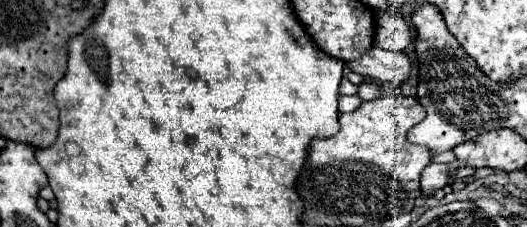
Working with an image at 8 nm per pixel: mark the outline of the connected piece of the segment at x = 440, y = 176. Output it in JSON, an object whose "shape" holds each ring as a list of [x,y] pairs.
{"shape":[[[431,163],[421,175],[421,189],[425,195],[433,195],[437,189],[443,189],[449,183],[453,183],[453,177],[449,175],[449,165],[445,163]]]}

